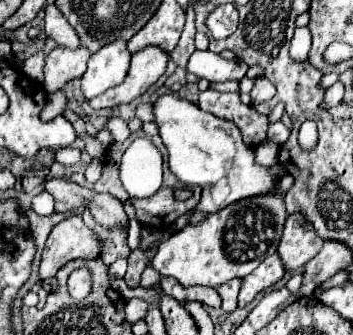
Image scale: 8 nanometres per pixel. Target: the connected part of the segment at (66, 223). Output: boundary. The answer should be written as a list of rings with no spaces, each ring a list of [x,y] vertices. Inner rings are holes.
[[[72,215],[60,221],[44,247],[40,277],[48,279],[58,273],[72,259],[95,259],[100,255],[101,243],[90,227],[84,225],[82,215]]]

